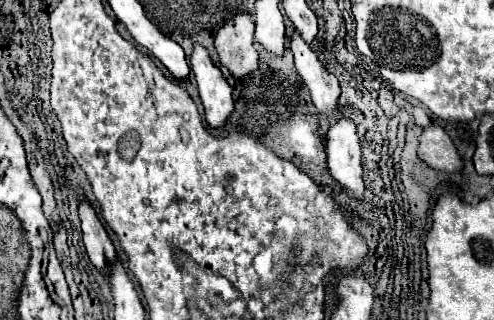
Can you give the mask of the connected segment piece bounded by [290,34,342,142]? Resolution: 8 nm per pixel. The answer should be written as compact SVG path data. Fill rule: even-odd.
M298 34L292 36L290 50L294 54L296 70L304 80L304 84L308 86L312 94L312 102L320 112L320 136L322 142L326 142L326 132L330 130L330 124L338 120L338 116L342 116L338 106L338 96L340 96L338 78L322 66L318 56Z

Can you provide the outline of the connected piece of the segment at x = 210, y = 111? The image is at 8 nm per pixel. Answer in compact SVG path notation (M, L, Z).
M200 44L194 46L190 66L196 74L198 94L204 104L204 118L208 126L214 130L224 128L228 116L234 112L232 88L228 86L222 72L212 64L208 52Z

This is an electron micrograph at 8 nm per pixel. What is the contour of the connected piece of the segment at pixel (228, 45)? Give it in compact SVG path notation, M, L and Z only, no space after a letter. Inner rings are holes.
M238 14L226 22L216 38L214 46L220 64L230 70L232 76L242 78L258 68L258 52L254 48L254 20L250 14Z

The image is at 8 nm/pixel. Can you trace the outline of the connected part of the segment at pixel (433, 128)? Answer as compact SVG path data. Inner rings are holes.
M430 122L422 134L420 134L420 144L418 144L418 156L424 160L428 166L454 172L462 168L460 156L450 140L450 136L444 132L442 126L436 122Z

